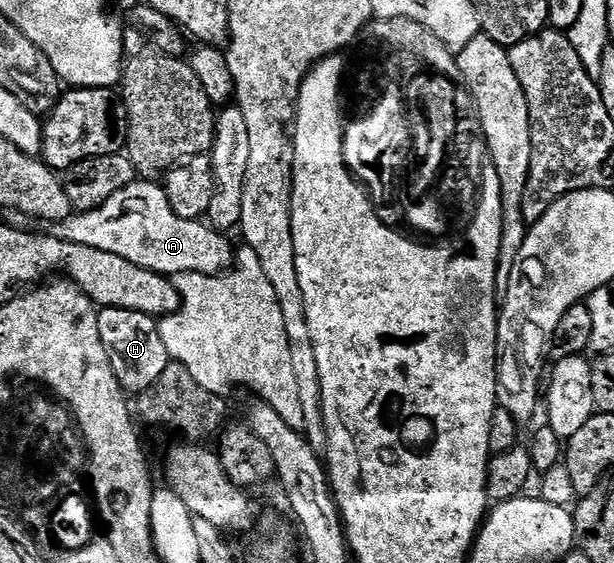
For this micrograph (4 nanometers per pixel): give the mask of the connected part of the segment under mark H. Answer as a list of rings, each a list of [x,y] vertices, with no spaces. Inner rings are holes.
[[[104,308],[99,311],[98,321],[100,338],[108,350],[112,370],[122,383],[123,389],[130,394],[147,392],[156,382],[156,378],[160,378],[160,374],[164,374],[164,370],[172,362],[164,346],[164,338],[160,338],[158,320],[136,310]]]

